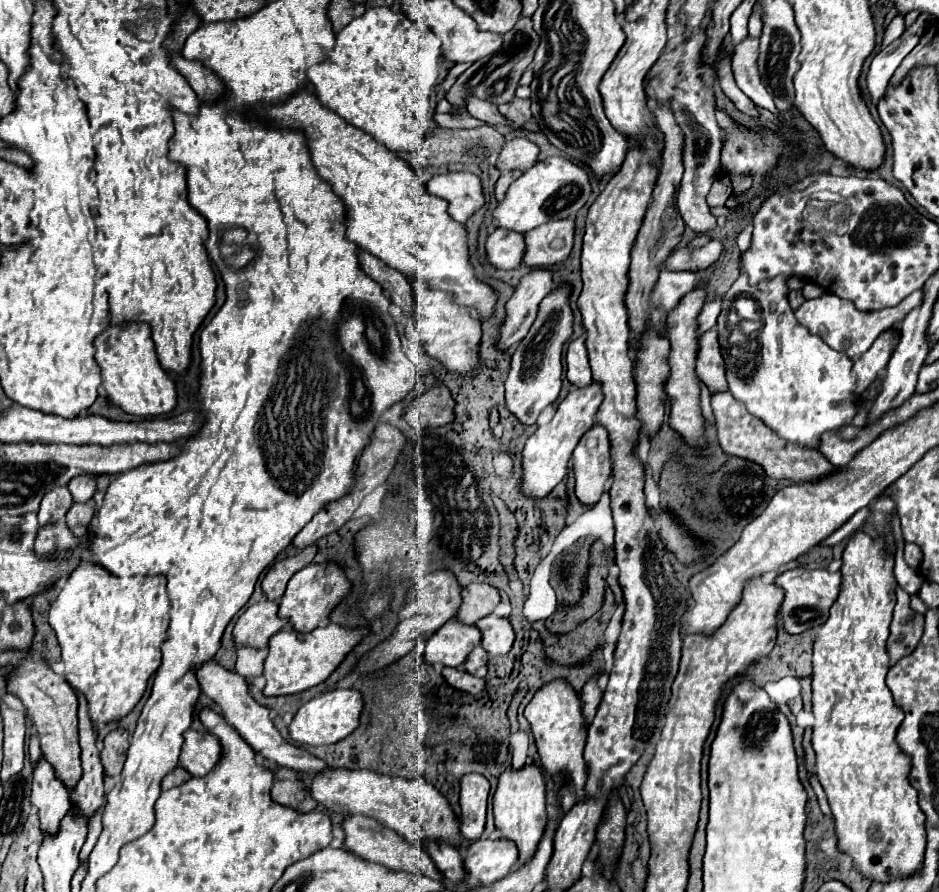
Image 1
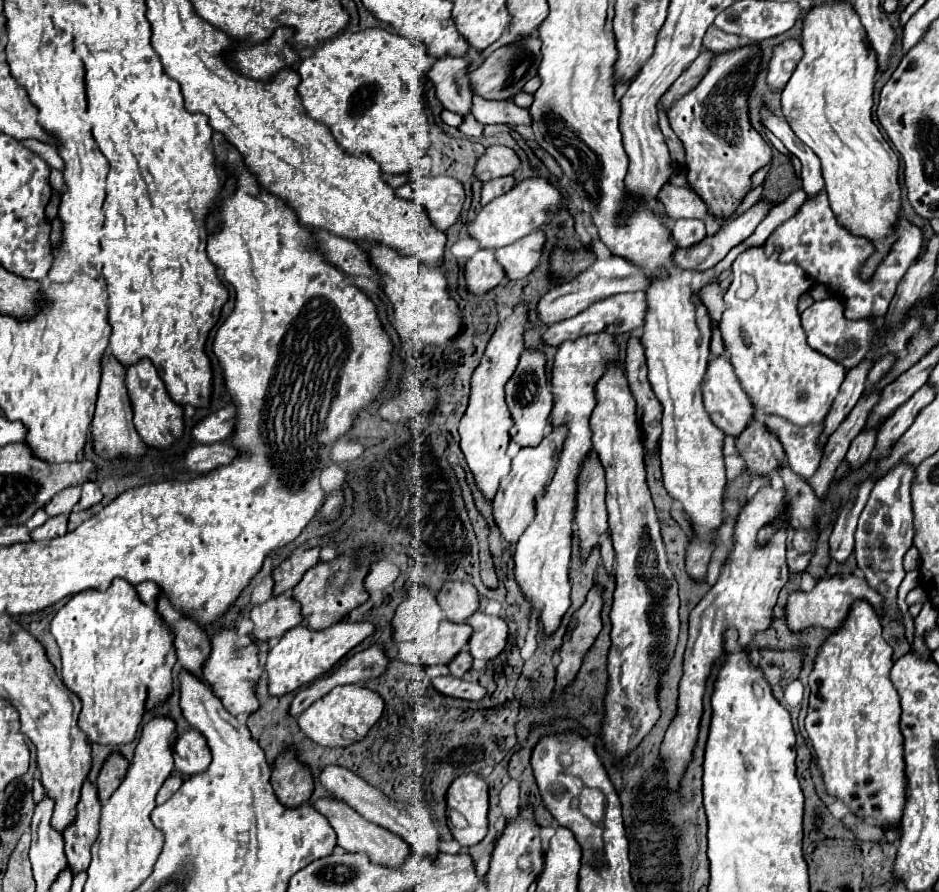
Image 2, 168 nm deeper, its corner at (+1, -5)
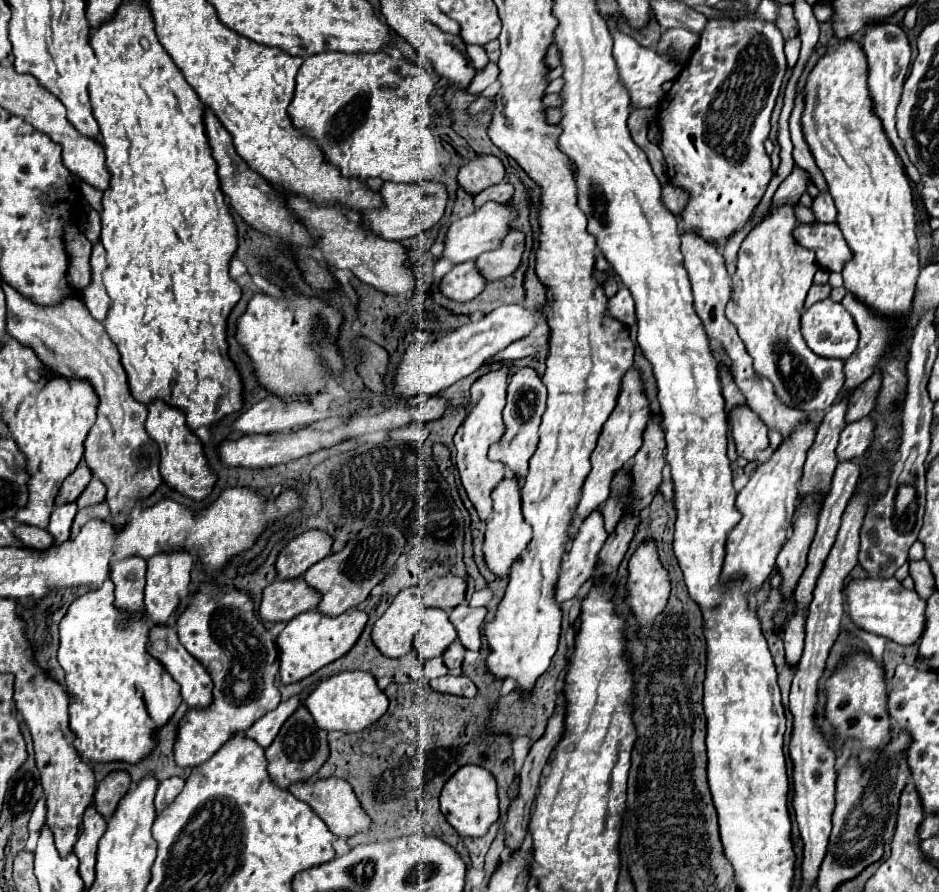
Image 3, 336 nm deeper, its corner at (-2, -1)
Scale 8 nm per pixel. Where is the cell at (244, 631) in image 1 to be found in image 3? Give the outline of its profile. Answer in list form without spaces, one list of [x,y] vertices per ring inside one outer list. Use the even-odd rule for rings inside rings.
[[[304,577],[298,579],[276,579],[264,589],[260,603],[260,617],[264,621],[290,621],[292,617],[314,609],[320,603],[320,593],[316,593]]]

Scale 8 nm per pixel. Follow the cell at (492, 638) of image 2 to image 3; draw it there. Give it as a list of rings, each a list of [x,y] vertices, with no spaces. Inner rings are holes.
[[[460,603],[450,613],[450,623],[456,627],[458,639],[466,649],[478,651],[482,641],[482,625],[484,625],[486,609],[470,607],[468,603]]]

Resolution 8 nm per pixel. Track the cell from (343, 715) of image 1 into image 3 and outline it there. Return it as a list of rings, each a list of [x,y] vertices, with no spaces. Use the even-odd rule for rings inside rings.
[[[344,671],[330,679],[324,679],[306,699],[306,707],[312,713],[318,727],[326,731],[356,733],[378,721],[388,709],[388,697],[376,685],[376,677],[368,671]]]

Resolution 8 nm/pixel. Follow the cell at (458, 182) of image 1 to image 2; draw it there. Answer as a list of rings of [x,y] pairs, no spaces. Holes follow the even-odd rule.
[[[455,177],[411,179],[397,189],[397,195],[421,205],[429,213],[433,225],[441,231],[447,231],[457,221],[465,201],[463,183]]]

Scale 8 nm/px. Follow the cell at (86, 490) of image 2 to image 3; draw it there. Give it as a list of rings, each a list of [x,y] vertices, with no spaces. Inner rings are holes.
[[[96,477],[88,483],[88,487],[84,489],[84,493],[78,497],[76,505],[82,509],[82,507],[90,507],[90,505],[98,505],[106,499],[106,487],[102,481],[98,481]]]

